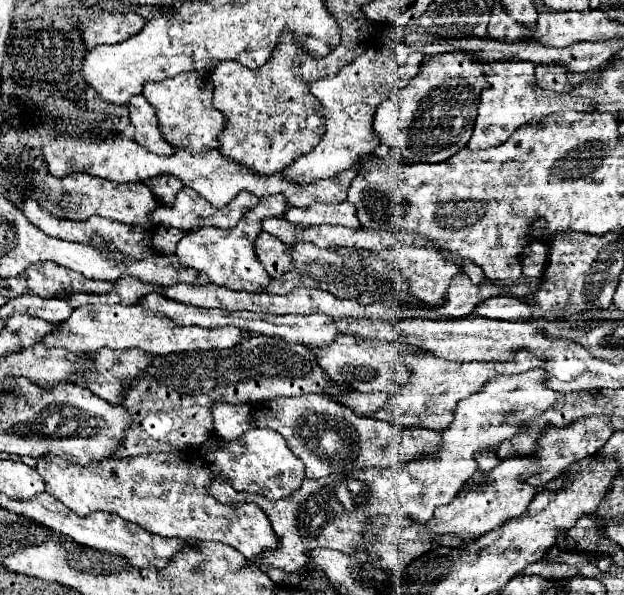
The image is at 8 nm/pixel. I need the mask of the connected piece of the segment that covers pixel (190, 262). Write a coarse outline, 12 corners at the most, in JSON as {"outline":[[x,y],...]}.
{"outline":[[262,197],[232,229],[190,229],[176,247],[184,267],[214,285],[264,293],[272,279],[254,243],[262,221],[288,209]]}

